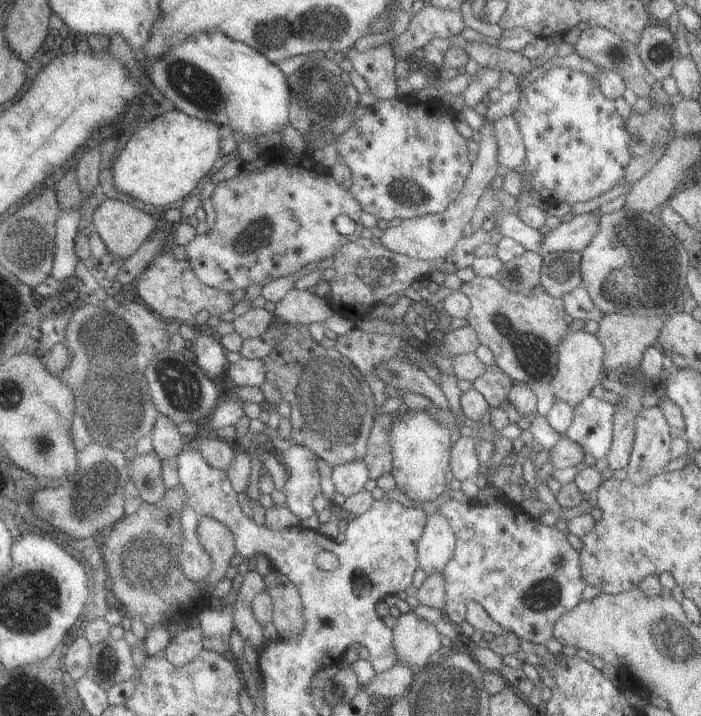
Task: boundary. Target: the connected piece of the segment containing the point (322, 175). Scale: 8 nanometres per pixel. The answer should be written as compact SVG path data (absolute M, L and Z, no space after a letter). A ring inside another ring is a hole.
M285 155L273 162L257 159L242 163L237 174L217 183L209 197L215 211L213 226L184 245L185 260L190 262L197 280L229 294L234 290L245 290L251 284L261 287L275 278L293 274L309 262L334 255L343 244L359 237L363 228L359 221L362 212L359 203L348 190L343 190L333 181L319 160L317 166L319 169L314 171L313 162L301 166L301 162L293 162L293 158ZM339 214L346 214L356 224L351 234L340 235L335 231L333 220Z

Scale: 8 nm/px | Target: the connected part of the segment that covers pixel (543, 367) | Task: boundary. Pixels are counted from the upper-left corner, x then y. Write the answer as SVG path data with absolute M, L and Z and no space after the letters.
M474 274L473 278L469 280L469 282L461 283L460 287L457 289L461 294L464 294L467 297L467 300L470 302L470 309L465 316L466 324L470 326L471 329L474 330L475 334L477 335L479 344L487 346L489 350L493 353L495 366L508 376L513 383L524 383L529 386L533 382L537 382L537 380L549 380L551 376L555 374L556 371L556 360L557 360L557 351L556 346L557 343L565 336L566 331L568 330L567 324L565 320L563 320L563 316L565 316L564 308L562 305L561 298L553 298L549 296L544 290L544 288L537 284L526 294L516 293L516 292L509 292L504 286L501 280L501 277L483 277L477 276Z

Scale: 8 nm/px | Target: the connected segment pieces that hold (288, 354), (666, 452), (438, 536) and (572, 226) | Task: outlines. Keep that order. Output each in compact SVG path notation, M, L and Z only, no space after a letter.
M287 324L283 335L261 359L265 380L275 385L281 400L290 404L293 445L309 449L330 467L361 461L375 407L369 385L353 364L334 348L325 349L314 341L305 325Z
M658 405L642 407L634 418L634 439L627 464L620 471L624 480L643 484L663 471L670 458L672 436Z
M439 513L426 514L421 536L416 542L417 566L427 575L440 573L451 558L454 536L446 518Z
M591 213L573 215L569 222L560 223L557 228L551 229L542 236L537 252L546 255L551 251L577 251L583 250L595 233L598 231L600 215Z

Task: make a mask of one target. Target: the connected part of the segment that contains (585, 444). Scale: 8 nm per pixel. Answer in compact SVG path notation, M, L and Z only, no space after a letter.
M587 395L572 408L572 419L560 436L576 442L585 455L601 458L612 444L614 405Z

